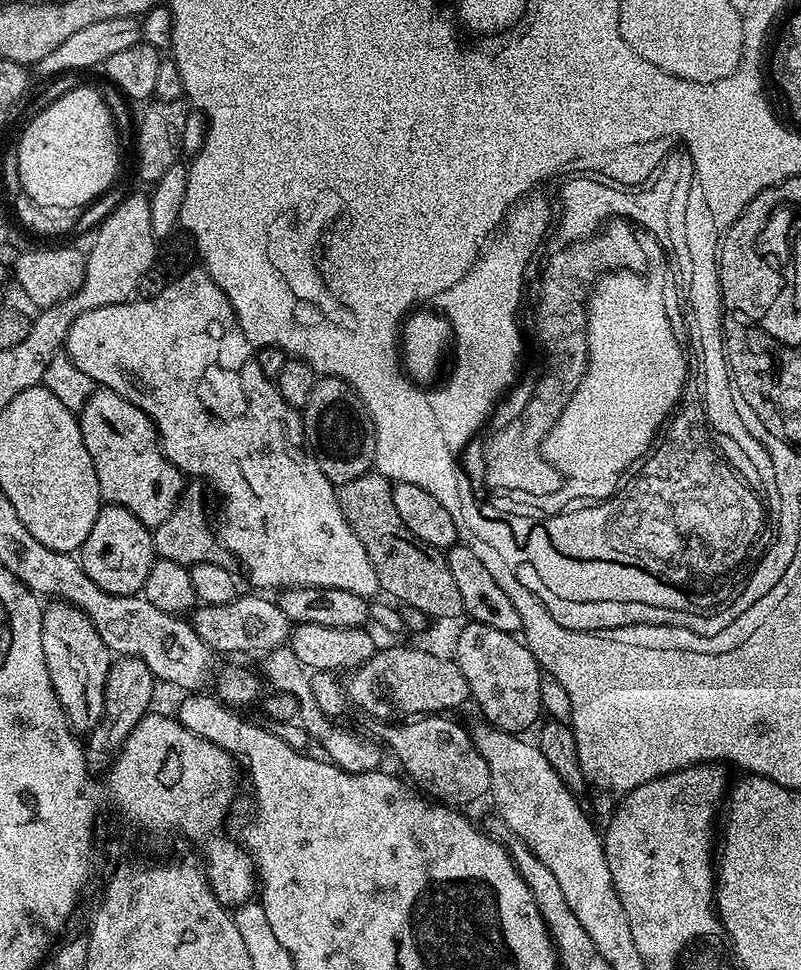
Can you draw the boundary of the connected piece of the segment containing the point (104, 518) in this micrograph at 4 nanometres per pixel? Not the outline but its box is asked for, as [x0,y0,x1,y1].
[78,503,158,596]

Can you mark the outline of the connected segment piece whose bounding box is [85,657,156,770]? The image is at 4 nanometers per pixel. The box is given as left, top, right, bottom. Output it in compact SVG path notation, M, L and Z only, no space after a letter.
M119 657L113 661L104 687L103 718L86 738L85 760L91 769L105 769L111 763L112 755L120 751L137 722L149 713L148 706L154 694L154 686L155 676L140 659Z

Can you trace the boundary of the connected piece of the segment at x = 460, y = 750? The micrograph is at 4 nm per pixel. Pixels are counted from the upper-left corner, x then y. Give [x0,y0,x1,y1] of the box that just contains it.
[394,714,489,806]

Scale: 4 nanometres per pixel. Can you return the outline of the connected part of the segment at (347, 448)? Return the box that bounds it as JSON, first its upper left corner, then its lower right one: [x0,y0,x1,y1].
[302,376,376,486]

